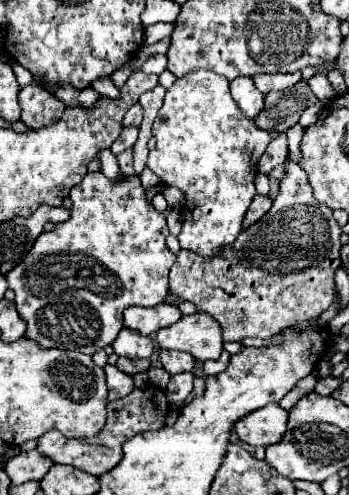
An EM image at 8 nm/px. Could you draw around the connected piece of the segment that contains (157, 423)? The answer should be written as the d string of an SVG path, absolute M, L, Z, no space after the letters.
M149 385L145 389L133 389L127 397L107 403L107 423L105 423L103 431L99 431L99 435L95 435L93 439L65 439L59 431L47 431L47 435L41 435L37 439L37 451L41 455L47 455L47 459L51 459L53 463L67 463L77 469L83 469L85 473L99 477L99 475L111 471L121 461L121 457L123 457L121 445L127 439L131 439L143 431L161 429L165 425L169 409L171 409L169 401L159 387Z

